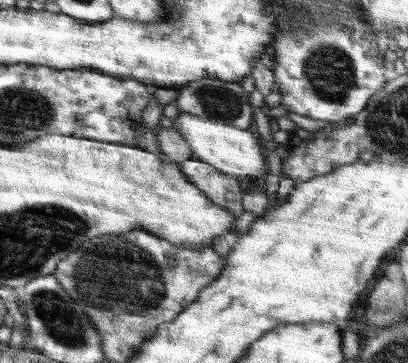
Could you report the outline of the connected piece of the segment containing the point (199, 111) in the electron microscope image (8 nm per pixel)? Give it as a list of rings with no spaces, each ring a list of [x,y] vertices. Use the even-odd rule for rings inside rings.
[[[200,78],[178,89],[178,98],[174,102],[179,112],[194,114],[200,118],[208,118],[219,121],[238,129],[246,130],[252,124],[252,105],[249,101],[249,93],[240,82],[228,82],[218,78]]]

